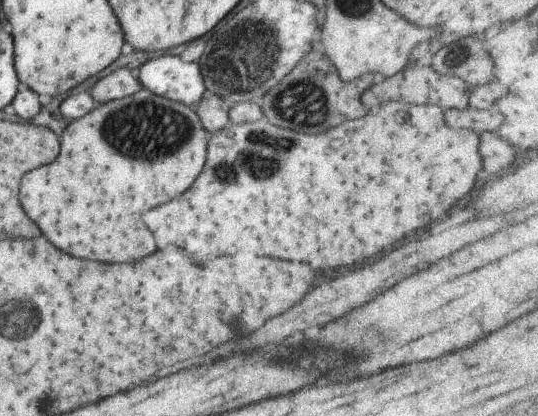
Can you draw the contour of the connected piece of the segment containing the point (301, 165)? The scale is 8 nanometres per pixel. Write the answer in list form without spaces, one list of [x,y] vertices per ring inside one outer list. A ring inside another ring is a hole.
[[[389,101],[379,109],[371,109],[365,117],[345,121],[321,135],[303,135],[291,129],[281,129],[263,117],[245,125],[228,123],[221,131],[216,131],[207,143],[207,163],[193,187],[173,201],[167,201],[163,207],[147,211],[143,219],[147,223],[149,215],[147,227],[155,233],[155,237],[161,237],[163,225],[169,247],[189,251],[199,259],[239,253],[239,233],[247,231],[251,231],[251,241],[257,231],[271,231],[273,227],[277,227],[273,231],[313,231],[317,233],[317,239],[345,241],[343,255],[347,267],[381,253],[407,233],[427,225],[433,217],[443,217],[455,201],[469,193],[479,171],[481,157],[477,135],[471,129],[449,129],[443,121],[443,111],[437,105],[415,107]],[[225,167],[233,169],[233,179],[225,179]]]

